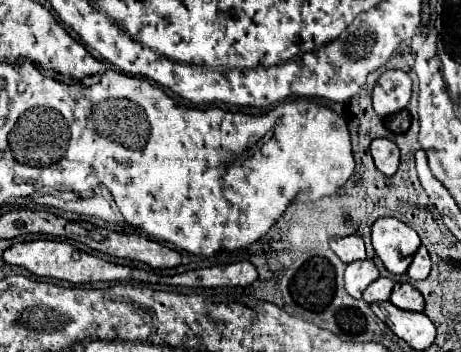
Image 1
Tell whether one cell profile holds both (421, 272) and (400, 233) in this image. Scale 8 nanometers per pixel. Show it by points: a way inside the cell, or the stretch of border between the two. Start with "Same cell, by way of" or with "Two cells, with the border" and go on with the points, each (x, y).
Two cells, with the border (406, 273), (407, 269), (409, 268), (409, 265), (412, 263), (413, 257), (415, 256), (417, 249), (419, 249), (419, 247), (422, 244)

